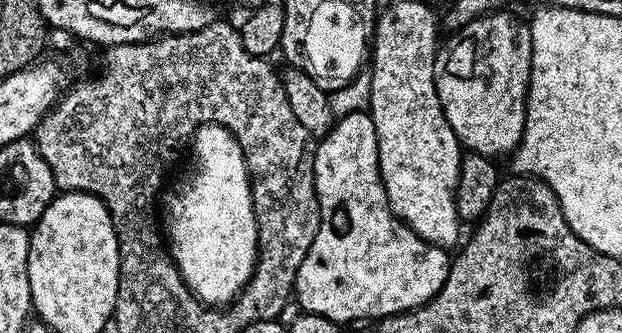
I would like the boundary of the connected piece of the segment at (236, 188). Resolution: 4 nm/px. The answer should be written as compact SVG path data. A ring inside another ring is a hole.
M204 123L195 131L194 143L195 160L191 163L191 172L184 177L183 184L167 203L165 239L169 244L169 254L192 295L204 305L227 305L239 296L239 292L250 281L259 253L259 230L251 200L251 177L247 173L241 145L237 145L227 128L215 123Z

